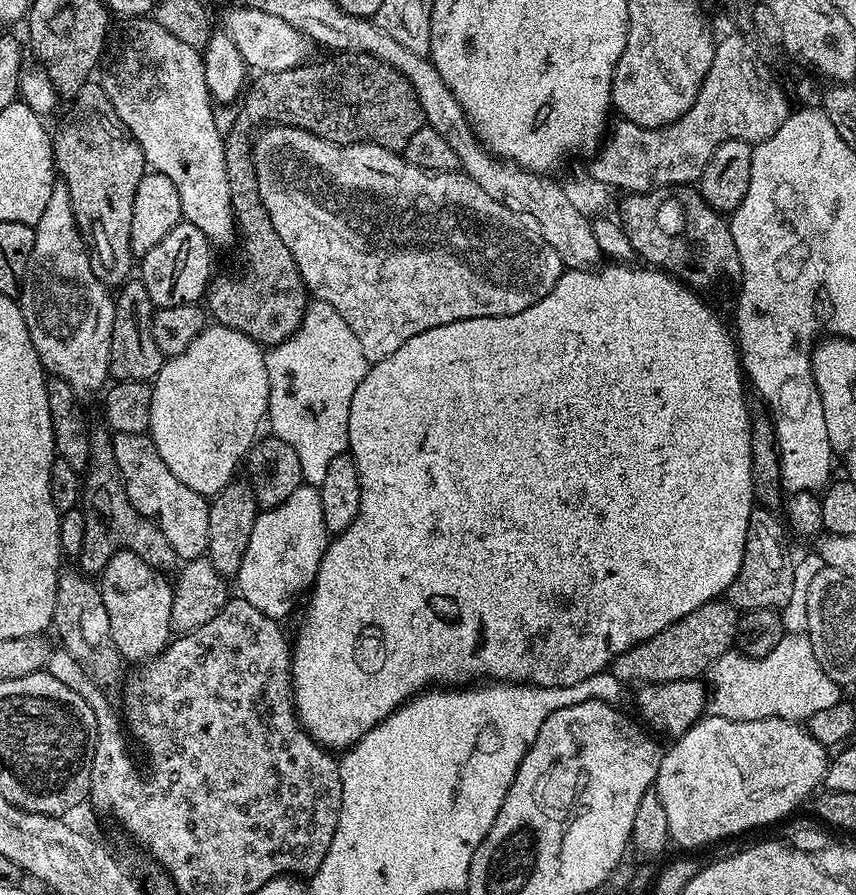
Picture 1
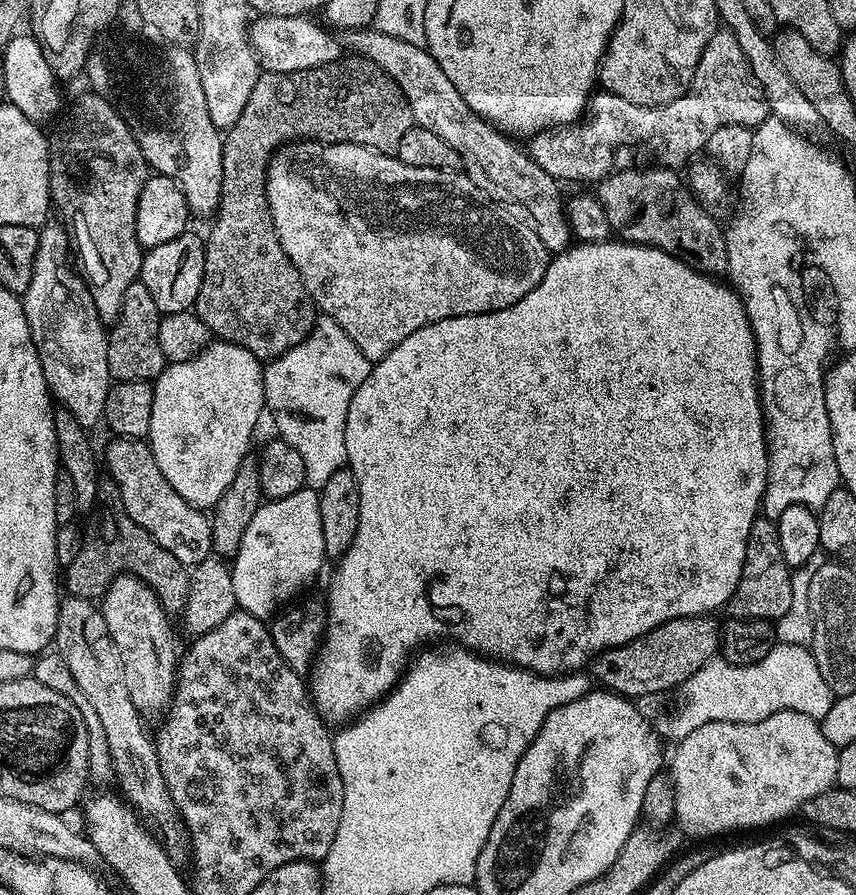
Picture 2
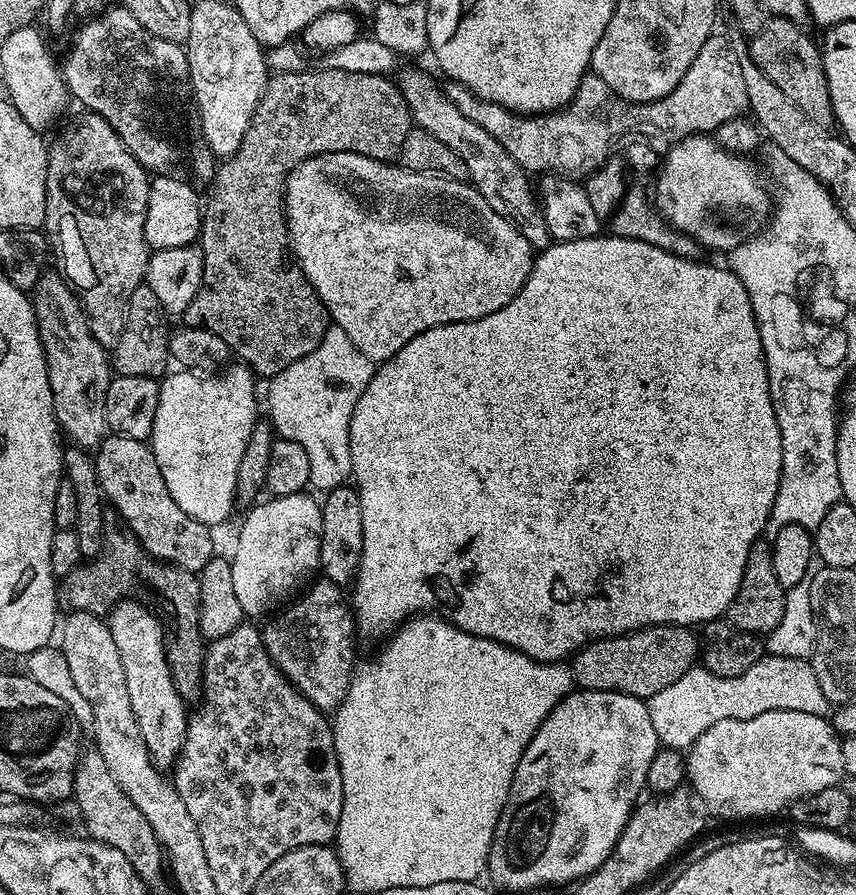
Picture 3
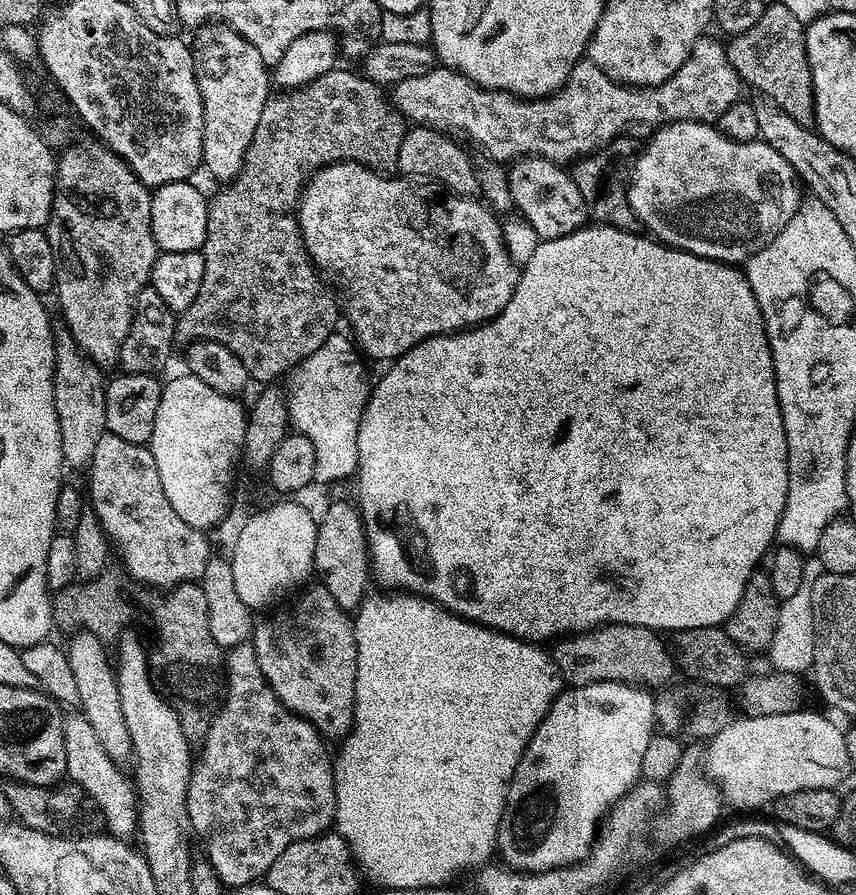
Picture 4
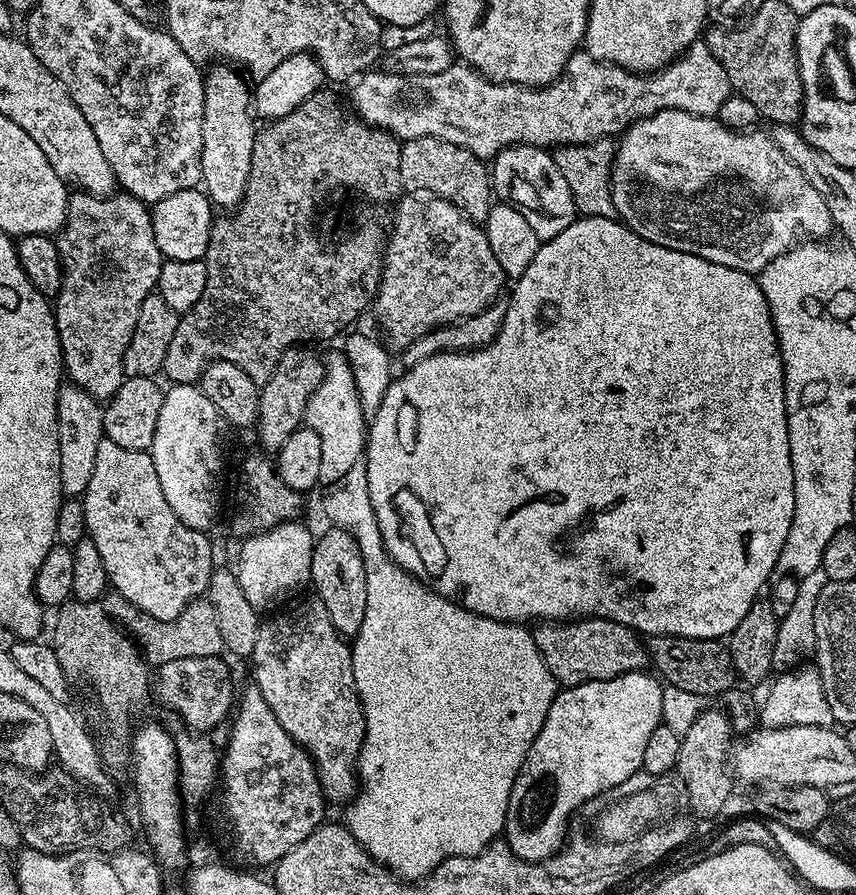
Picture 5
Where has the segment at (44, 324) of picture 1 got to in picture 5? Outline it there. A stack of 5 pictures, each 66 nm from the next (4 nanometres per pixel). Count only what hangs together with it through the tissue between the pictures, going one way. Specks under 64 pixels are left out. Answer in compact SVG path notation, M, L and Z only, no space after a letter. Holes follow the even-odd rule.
M71 382L65 383L56 403L58 422L58 466L60 467L60 490L65 497L83 497L90 486L90 474L94 474L94 458L98 454L98 442L106 439L104 434L104 409L86 390Z

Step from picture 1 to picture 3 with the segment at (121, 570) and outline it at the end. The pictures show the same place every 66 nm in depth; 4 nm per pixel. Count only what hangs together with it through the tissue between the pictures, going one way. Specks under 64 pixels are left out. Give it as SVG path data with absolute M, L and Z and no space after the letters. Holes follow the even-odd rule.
M125 598L115 604L112 611L107 613L106 623L114 638L114 646L118 646L122 670L126 674L126 691L130 694L130 707L134 710L134 718L138 718L138 730L142 730L142 742L146 742L146 750L150 750L150 758L157 768L171 769L180 756L180 747L184 745L189 713L184 712L184 700L172 681L174 668L169 664L168 655L164 652L164 625L147 604L135 598Z

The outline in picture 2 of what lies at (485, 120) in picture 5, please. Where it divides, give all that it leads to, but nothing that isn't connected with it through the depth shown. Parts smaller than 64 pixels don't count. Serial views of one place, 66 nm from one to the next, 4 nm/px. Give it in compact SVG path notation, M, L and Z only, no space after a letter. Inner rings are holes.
M721 27L712 35L698 66L694 70L694 78L688 91L683 92L674 102L661 104L658 108L640 108L631 104L621 96L612 92L597 91L588 101L586 115L579 122L563 128L549 130L533 139L526 151L534 163L542 166L546 174L558 181L572 184L592 184L604 179L606 174L635 165L637 161L648 160L653 165L669 170L683 169L699 152L707 149L710 138L718 134L726 126L742 126L753 130L769 119L770 113L764 102L764 91L758 86L750 66L746 62L746 54L742 54L742 46L734 38L729 28Z

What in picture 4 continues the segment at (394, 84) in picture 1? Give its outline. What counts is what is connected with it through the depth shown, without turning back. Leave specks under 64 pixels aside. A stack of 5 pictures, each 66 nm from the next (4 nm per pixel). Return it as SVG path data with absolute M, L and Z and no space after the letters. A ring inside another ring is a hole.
M337 66L314 78L314 82L281 91L276 94L280 96L268 99L262 118L258 118L254 138L250 138L242 170L208 202L206 242L202 249L206 274L202 274L198 298L177 315L176 338L184 346L194 340L213 340L226 346L238 354L249 377L253 381L261 380L264 386L276 382L280 375L291 373L301 360L314 354L337 331L336 323L342 320L341 301L333 285L308 257L300 233L298 205L308 177L325 164L339 164L342 160L388 170L395 165L398 149L402 147L406 131L404 117L392 107L383 87L356 72Z

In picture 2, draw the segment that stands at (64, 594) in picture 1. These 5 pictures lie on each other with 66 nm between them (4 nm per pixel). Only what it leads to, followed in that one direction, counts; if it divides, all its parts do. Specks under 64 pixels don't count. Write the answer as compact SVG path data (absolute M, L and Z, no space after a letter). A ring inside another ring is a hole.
M68 594L61 599L54 648L63 667L70 670L71 683L80 687L81 694L88 699L87 707L98 714L102 743L106 755L112 759L115 779L120 779L123 799L143 817L149 816L156 823L154 828L162 837L164 847L175 850L186 840L184 820L176 809L176 803L172 801L168 783L162 774L155 739L150 732L148 736L144 729L145 717L134 706L130 690L126 690L122 658L106 630L106 618L89 597Z

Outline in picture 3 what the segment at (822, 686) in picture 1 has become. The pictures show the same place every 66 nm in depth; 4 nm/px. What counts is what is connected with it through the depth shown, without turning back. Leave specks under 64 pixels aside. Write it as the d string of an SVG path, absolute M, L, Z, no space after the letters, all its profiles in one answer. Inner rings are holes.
M764 654L744 674L720 677L706 667L693 666L678 682L648 697L650 723L665 748L687 750L714 722L758 718L770 710L798 710L802 714L827 717L830 705L808 660Z

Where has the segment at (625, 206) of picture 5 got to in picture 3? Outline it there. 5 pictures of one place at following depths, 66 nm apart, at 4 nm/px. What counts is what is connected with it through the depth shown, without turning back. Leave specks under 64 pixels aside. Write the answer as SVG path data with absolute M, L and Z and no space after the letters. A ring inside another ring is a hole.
M701 134L677 140L667 149L668 157L664 160L664 169L660 172L660 181L654 188L654 204L663 219L671 224L675 231L691 236L697 245L717 248L721 254L727 254L751 236L757 236L760 229L768 223L774 208L774 200L764 189L756 168L744 154L727 152L717 144L711 135Z

